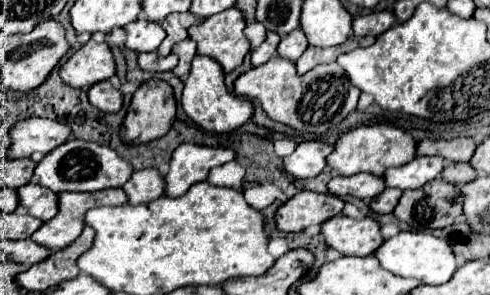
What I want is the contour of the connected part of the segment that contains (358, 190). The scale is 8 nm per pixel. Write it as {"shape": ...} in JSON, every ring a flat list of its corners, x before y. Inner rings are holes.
{"shape":[[354,174,354,176,334,176,328,182,328,192,340,198,356,196,360,200,376,198,384,190,384,178,374,174]]}

